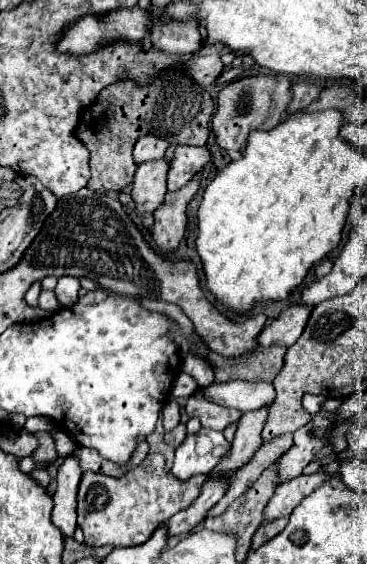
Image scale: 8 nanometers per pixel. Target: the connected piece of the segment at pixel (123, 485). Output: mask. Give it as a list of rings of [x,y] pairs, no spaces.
[[[149,454],[145,462],[121,478],[105,476],[101,472],[83,472],[79,484],[77,522],[89,546],[139,546],[149,540],[155,528],[167,522],[173,514],[187,508],[199,494],[207,476],[193,476],[189,482],[177,482],[165,470],[161,454]]]

